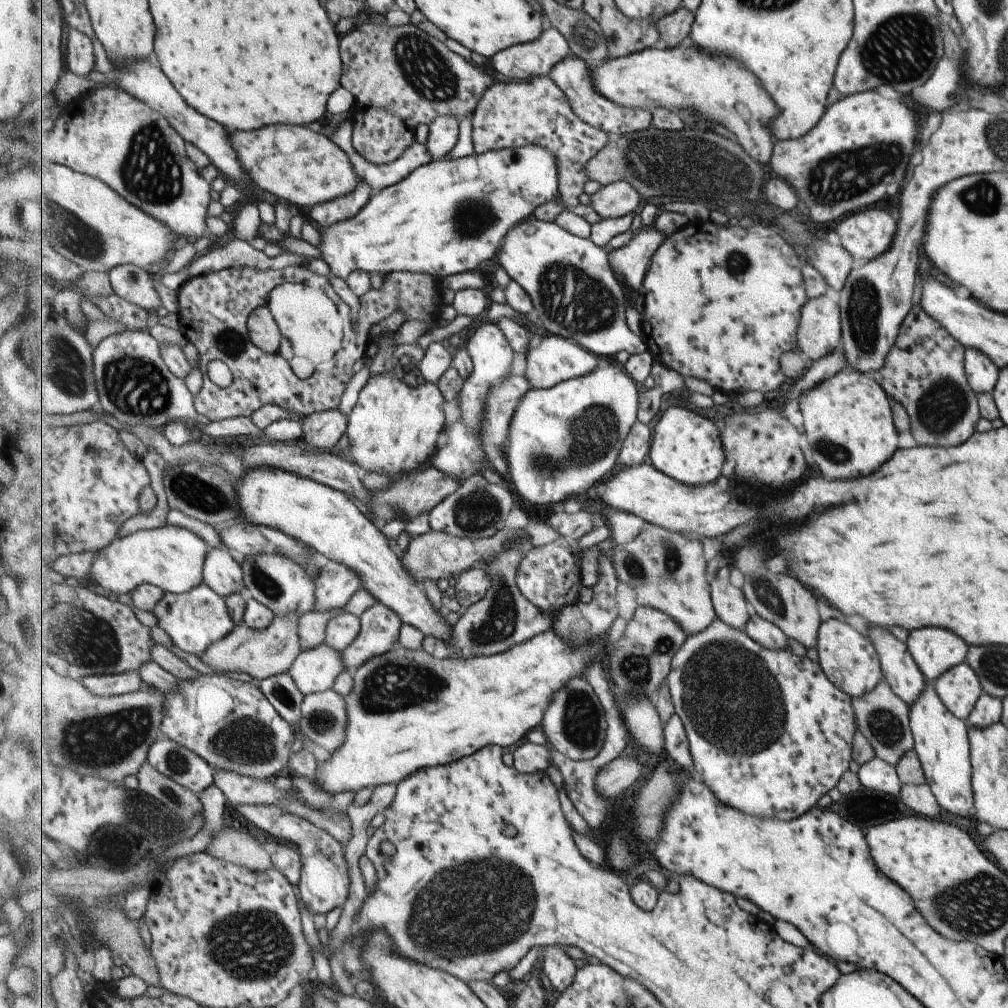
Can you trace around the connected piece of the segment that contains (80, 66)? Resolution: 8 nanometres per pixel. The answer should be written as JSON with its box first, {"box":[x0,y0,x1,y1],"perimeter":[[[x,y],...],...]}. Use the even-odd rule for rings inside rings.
{"box":[67,29,95,76],"perimeter":[[[77,29],[68,30],[67,66],[76,75],[87,76],[95,70],[95,50],[91,37]]]}

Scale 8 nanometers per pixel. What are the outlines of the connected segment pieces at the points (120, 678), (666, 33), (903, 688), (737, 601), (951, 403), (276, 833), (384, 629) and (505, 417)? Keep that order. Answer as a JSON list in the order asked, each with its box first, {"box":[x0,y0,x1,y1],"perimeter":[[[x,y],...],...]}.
[{"box":[81,671,144,698],"perimeter":[[[129,671],[114,675],[91,675],[81,680],[91,691],[99,697],[111,698],[132,693],[143,688],[144,680],[139,671]]]},{"box":[655,7,696,47],"perimeter":[[[682,7],[673,14],[655,22],[662,34],[661,45],[676,47],[690,40],[692,26],[696,19],[696,11]]]},{"box":[867,626,925,706],"perimeter":[[[877,626],[867,628],[867,638],[880,661],[882,679],[895,696],[910,706],[922,692],[925,680],[913,662],[906,643],[893,638],[889,630]]]},{"box":[711,563,753,630],"perimeter":[[[730,563],[718,569],[711,583],[712,598],[719,619],[733,628],[745,630],[753,611],[742,589],[731,584],[730,570]]]},{"box":[869,296,979,446],"perimeter":[[[913,296],[909,312],[902,320],[895,340],[886,354],[882,367],[869,372],[869,376],[882,388],[888,398],[905,409],[910,422],[910,432],[917,444],[923,446],[957,446],[974,433],[979,420],[976,393],[969,387],[964,373],[964,346],[961,346],[920,305],[918,296]]]},{"box":[238,804,350,914],"perimeter":[[[276,804],[241,805],[238,811],[258,828],[277,838],[296,844],[302,856],[302,871],[299,884],[300,896],[310,914],[328,914],[337,907],[344,906],[350,895],[350,874],[346,859],[346,846],[319,828],[314,822],[294,815]]]},{"box":[342,603,404,673],"perimeter":[[[377,603],[361,616],[359,636],[342,652],[350,673],[372,658],[387,654],[400,642],[404,620],[386,604]]]},{"box":[482,374,533,446],"perimeter":[[[512,374],[491,390],[482,422],[482,442],[501,446],[507,442],[513,415],[522,396],[533,387],[525,375]]]}]

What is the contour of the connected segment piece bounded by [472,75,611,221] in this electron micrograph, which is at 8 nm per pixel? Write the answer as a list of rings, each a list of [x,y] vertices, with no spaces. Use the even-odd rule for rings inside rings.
[[[550,75],[538,76],[529,82],[495,82],[483,95],[472,120],[472,137],[475,154],[480,155],[499,149],[516,149],[527,145],[537,145],[550,150],[557,159],[559,173],[559,196],[556,201],[549,201],[538,206],[533,216],[543,221],[557,220],[565,210],[581,205],[579,196],[585,192],[585,184],[591,180],[588,164],[611,140],[610,134],[603,129],[586,123],[575,111],[565,91]]]

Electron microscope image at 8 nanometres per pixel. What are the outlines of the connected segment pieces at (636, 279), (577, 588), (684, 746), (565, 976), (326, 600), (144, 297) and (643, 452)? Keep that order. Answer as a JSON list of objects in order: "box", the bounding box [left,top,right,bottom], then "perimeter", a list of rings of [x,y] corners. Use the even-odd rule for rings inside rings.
[{"box":[609,226,666,293],"perimeter":[[[649,226],[641,229],[626,247],[613,248],[609,258],[618,281],[631,292],[641,293],[653,255],[666,238]]]},{"box":[517,537,582,617],"perimeter":[[[565,537],[541,547],[529,548],[518,568],[517,582],[520,591],[537,608],[552,617],[567,606],[579,603],[582,581],[582,556]]]},{"box":[665,713,696,776],"perimeter":[[[675,713],[665,724],[667,756],[685,771],[696,776],[690,740],[681,717]]]},{"box":[542,946,581,994],"perimeter":[[[549,946],[542,952],[542,970],[549,980],[547,988],[552,985],[558,994],[566,991],[576,981],[581,963],[567,954],[565,946]]]},{"box":[315,561,362,612],"perimeter":[[[325,561],[316,578],[315,612],[342,609],[362,588],[362,576],[339,561]]]},{"box":[110,265,163,315],"perimeter":[[[121,265],[110,272],[115,294],[140,306],[150,315],[163,306],[151,278],[151,273],[135,265]]]},{"box":[619,420,651,467],"perimeter":[[[638,420],[627,435],[620,452],[619,462],[627,467],[633,467],[635,464],[641,465],[645,456],[649,454],[651,445],[649,426]]]}]

